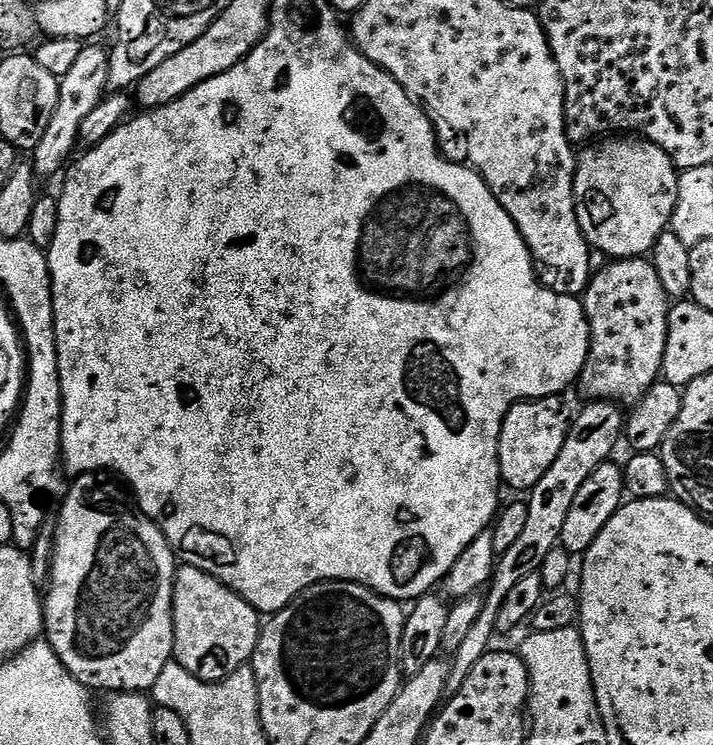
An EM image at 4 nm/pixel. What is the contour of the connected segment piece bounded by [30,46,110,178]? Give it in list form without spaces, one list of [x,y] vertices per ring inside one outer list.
[[[84,46],[81,56],[74,66],[71,66],[70,72],[59,77],[60,93],[58,94],[58,106],[54,106],[54,118],[50,118],[50,126],[46,126],[46,134],[42,134],[42,142],[38,142],[36,151],[30,156],[30,162],[37,177],[56,175],[59,177],[65,171],[66,165],[73,159],[72,151],[75,150],[76,144],[81,143],[80,127],[82,122],[86,122],[90,110],[94,110],[94,106],[98,106],[109,91],[109,49],[107,47],[90,47],[92,46]]]

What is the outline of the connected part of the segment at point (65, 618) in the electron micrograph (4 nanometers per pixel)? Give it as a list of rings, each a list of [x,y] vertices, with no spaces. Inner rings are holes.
[[[80,474],[75,477],[76,480],[72,484],[72,489],[64,496],[64,505],[60,508],[60,517],[56,520],[56,530],[54,529],[54,539],[52,541],[52,558],[51,558],[51,573],[50,579],[47,581],[48,592],[46,588],[46,595],[43,597],[42,603],[44,605],[44,632],[46,633],[46,643],[50,645],[58,654],[58,658],[66,666],[66,670],[70,670],[70,674],[80,684],[89,690],[97,690],[101,688],[102,691],[108,692],[104,694],[133,694],[132,692],[147,693],[158,682],[158,674],[162,674],[162,670],[166,667],[174,656],[174,618],[172,617],[172,599],[174,598],[174,582],[176,581],[176,570],[178,567],[178,556],[174,551],[168,539],[164,537],[164,531],[149,517],[145,516],[143,512],[137,510],[135,507],[127,508],[122,501],[116,500],[116,488],[112,484],[107,484],[104,480],[99,480],[101,477],[96,474]]]

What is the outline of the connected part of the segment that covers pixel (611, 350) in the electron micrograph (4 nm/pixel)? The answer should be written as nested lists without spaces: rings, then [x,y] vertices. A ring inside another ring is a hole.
[[[613,259],[605,263],[601,272],[589,279],[588,289],[582,297],[584,313],[590,326],[590,350],[580,371],[578,388],[592,402],[615,402],[621,406],[637,404],[650,386],[658,383],[662,376],[662,358],[666,354],[668,333],[668,309],[670,297],[662,290],[658,270],[654,270],[651,259]]]

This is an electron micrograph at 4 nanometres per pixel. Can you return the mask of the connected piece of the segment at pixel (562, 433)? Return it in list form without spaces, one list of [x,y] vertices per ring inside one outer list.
[[[544,396],[541,400],[525,400],[516,404],[506,414],[502,422],[502,434],[498,446],[500,459],[500,479],[516,492],[527,494],[538,482],[542,474],[554,466],[554,458],[562,451],[562,442],[566,442],[570,412],[564,409],[560,396]]]

